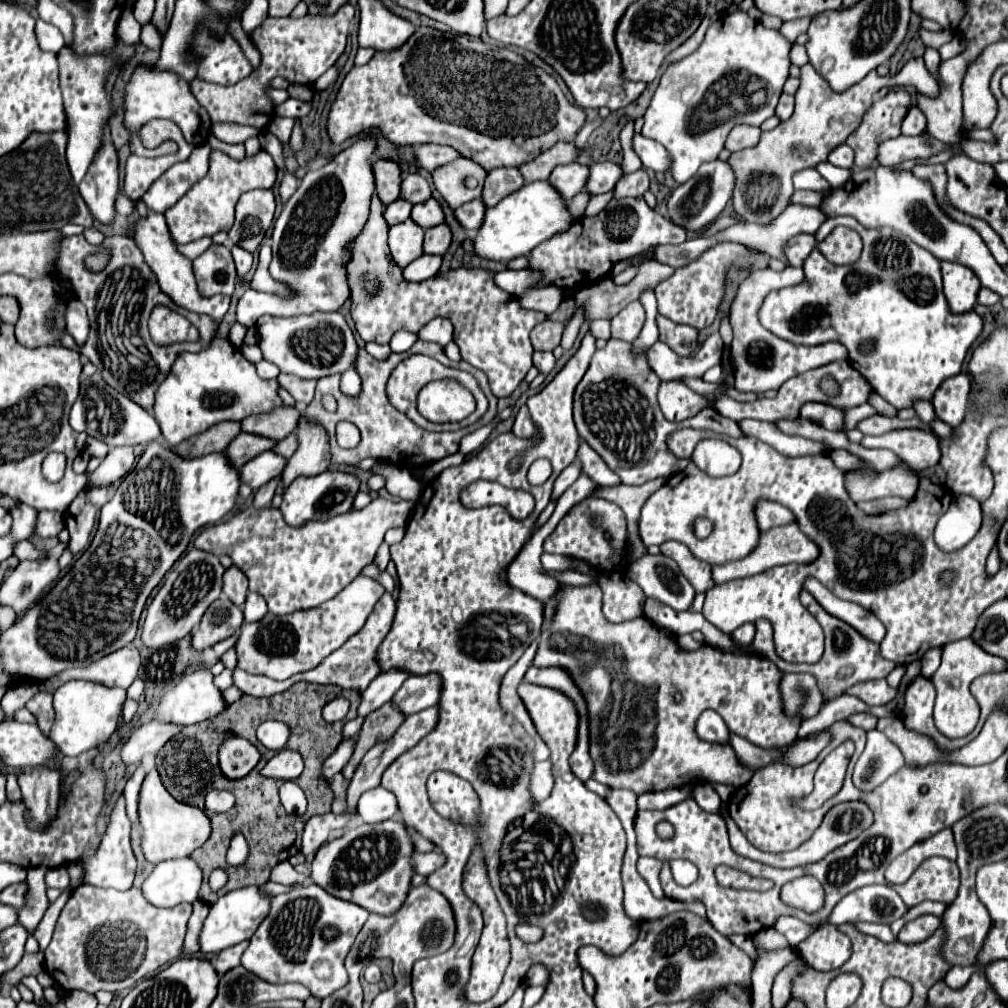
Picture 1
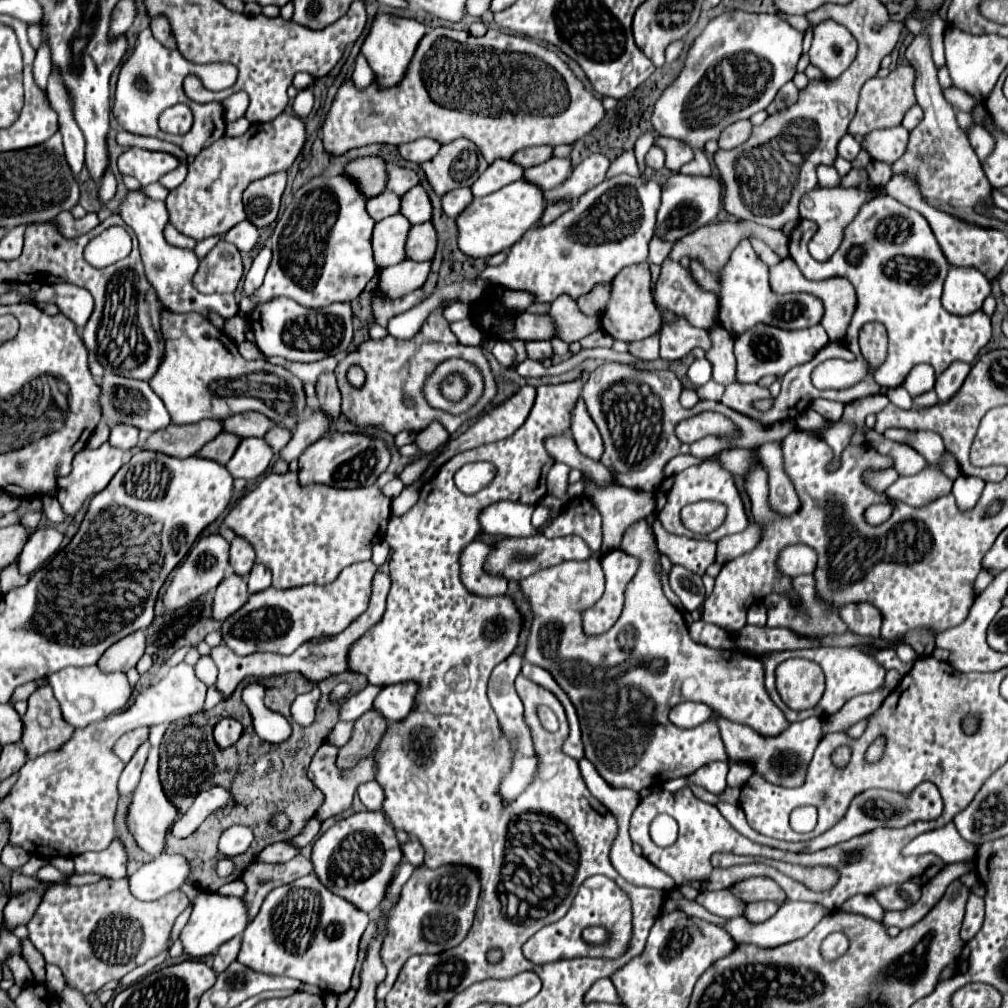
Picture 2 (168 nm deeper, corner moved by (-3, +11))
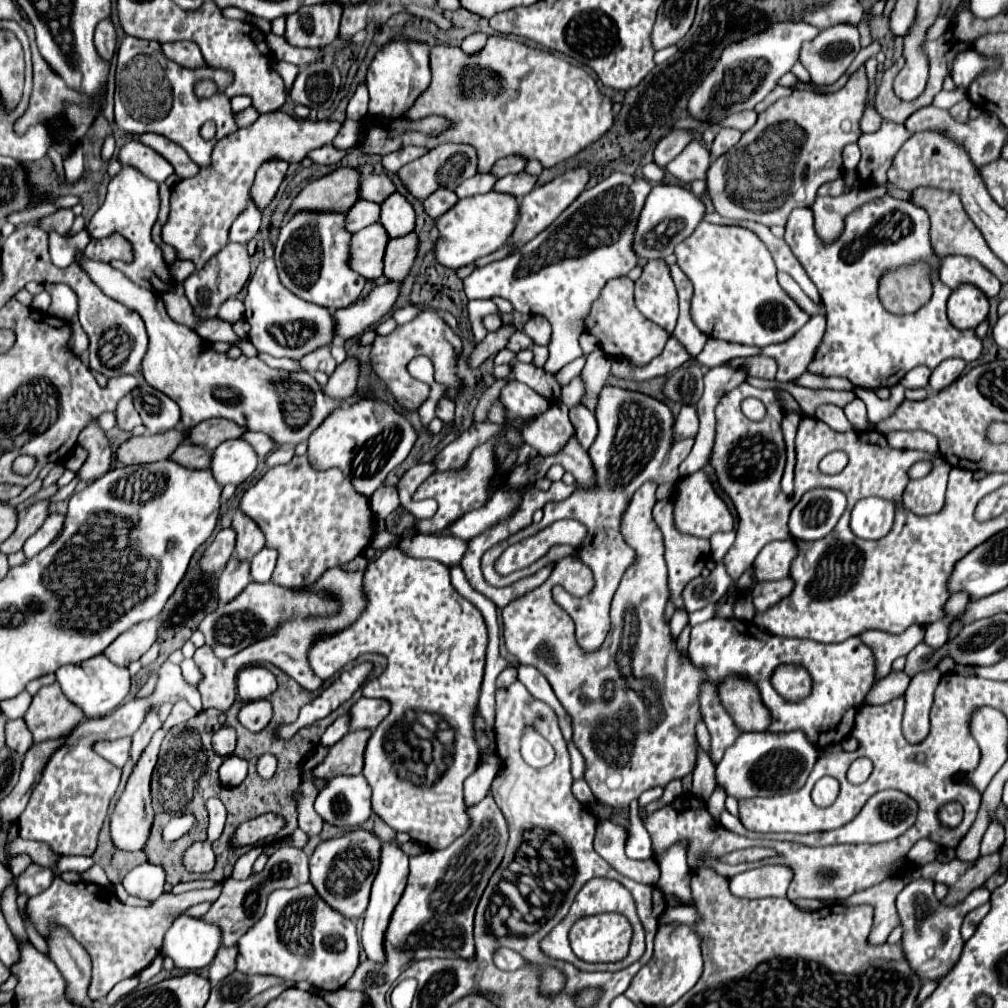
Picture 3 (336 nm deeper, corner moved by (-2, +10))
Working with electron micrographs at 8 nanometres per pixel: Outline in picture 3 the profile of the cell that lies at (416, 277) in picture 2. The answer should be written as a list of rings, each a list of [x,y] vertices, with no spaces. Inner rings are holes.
[[[387,281],[379,287],[375,287],[367,297],[363,297],[361,301],[335,311],[335,323],[337,323],[337,337],[341,339],[351,339],[361,335],[365,329],[373,327],[383,315],[387,315],[395,301],[399,299],[401,293],[401,281],[393,283]]]

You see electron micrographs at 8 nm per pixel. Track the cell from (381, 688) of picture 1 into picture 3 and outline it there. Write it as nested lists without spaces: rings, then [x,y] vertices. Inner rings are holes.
[[[349,711],[345,713],[345,715],[341,715],[341,717],[337,717],[335,719],[335,723],[331,723],[329,725],[329,729],[323,733],[323,737],[321,737],[321,743],[323,745],[327,745],[327,747],[331,747],[331,745],[335,745],[343,735],[347,735],[349,733]]]

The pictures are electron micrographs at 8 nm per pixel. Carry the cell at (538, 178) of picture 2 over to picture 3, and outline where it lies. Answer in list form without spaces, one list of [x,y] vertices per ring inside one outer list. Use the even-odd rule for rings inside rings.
[[[521,171],[521,173],[515,173],[515,175],[507,175],[507,177],[501,177],[499,183],[493,187],[495,191],[501,191],[501,193],[509,193],[509,195],[515,195],[517,199],[523,199],[537,183],[537,177],[527,173],[527,171]]]

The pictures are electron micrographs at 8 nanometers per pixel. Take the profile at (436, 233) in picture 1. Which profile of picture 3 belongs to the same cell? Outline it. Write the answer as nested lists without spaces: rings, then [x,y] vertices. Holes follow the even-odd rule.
[[[409,233],[397,239],[391,239],[385,251],[385,277],[391,281],[403,281],[417,257],[417,247],[419,247],[419,239],[417,233]]]

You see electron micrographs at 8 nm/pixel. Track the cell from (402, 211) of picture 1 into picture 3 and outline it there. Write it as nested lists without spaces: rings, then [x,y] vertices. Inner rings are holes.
[[[359,199],[349,211],[347,211],[347,223],[345,227],[353,233],[361,231],[367,225],[377,223],[381,217],[381,205],[379,203],[369,203],[365,199]]]

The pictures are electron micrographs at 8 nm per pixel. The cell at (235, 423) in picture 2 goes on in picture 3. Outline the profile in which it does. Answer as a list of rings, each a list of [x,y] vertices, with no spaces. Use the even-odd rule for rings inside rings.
[[[207,419],[197,427],[189,429],[189,441],[213,451],[213,447],[219,447],[227,439],[241,439],[245,431],[249,429],[227,419]]]

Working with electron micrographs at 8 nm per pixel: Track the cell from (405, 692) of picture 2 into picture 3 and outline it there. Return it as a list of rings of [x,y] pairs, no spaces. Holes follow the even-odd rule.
[[[361,697],[351,707],[351,729],[375,729],[389,715],[389,703],[385,699]]]

